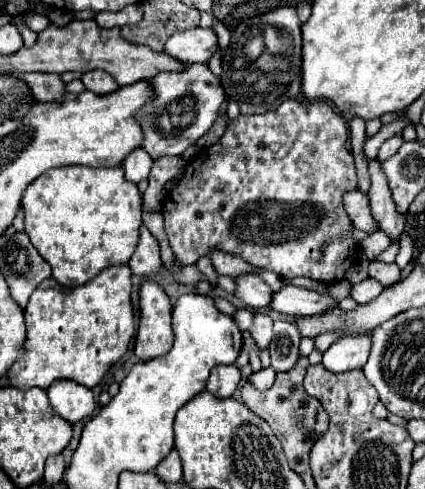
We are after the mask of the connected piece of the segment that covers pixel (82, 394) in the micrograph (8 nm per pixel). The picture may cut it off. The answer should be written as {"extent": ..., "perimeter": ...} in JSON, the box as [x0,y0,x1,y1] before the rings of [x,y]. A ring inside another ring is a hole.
{"extent":[47,381,95,423],"perimeter":[[[57,381],[47,391],[53,409],[65,417],[69,423],[91,417],[95,409],[95,399],[89,387],[83,387],[75,381]]]}

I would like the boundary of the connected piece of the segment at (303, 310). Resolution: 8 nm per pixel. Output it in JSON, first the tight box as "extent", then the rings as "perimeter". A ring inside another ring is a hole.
{"extent":[271,285,337,315],"perimeter":[[[285,285],[279,293],[273,293],[271,309],[283,315],[315,315],[337,307],[337,301],[331,295],[323,295],[315,289]]]}

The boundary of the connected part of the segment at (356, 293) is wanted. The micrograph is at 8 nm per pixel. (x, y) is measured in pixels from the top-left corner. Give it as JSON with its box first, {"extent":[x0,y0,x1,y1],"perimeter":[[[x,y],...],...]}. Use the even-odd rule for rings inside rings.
{"extent":[351,277,383,303],"perimeter":[[[367,277],[365,281],[351,285],[351,297],[357,303],[367,303],[367,301],[375,299],[381,291],[383,291],[383,285],[377,279],[373,279],[373,277]]]}

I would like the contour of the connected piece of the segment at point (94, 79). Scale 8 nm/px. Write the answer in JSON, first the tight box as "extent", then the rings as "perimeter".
{"extent":[81,71,119,95],"perimeter":[[[87,71],[83,73],[81,77],[85,89],[93,91],[95,95],[107,95],[107,93],[113,93],[119,89],[119,83],[105,71]]]}

